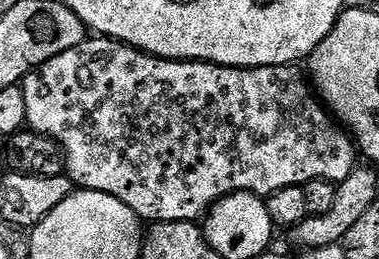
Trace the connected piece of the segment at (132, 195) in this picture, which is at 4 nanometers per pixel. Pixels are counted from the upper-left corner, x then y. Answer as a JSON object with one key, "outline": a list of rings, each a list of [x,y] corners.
{"outline":[[[88,38],[81,42],[81,46],[73,50],[65,50],[41,67],[34,68],[28,76],[23,77],[21,87],[25,94],[25,114],[30,131],[53,138],[60,144],[64,156],[67,157],[65,172],[70,176],[72,185],[88,192],[109,194],[125,202],[125,206],[136,212],[143,222],[164,220],[195,222],[216,202],[229,194],[251,192],[254,196],[266,198],[277,190],[285,190],[289,186],[302,186],[308,184],[310,180],[341,182],[349,178],[351,171],[357,167],[356,141],[336,123],[332,113],[324,107],[320,97],[313,91],[308,77],[306,75],[303,77],[299,70],[298,67],[289,64],[264,68],[226,68],[220,64],[206,64],[203,60],[163,60],[159,56],[150,56],[149,53],[123,44],[119,40]]]}

